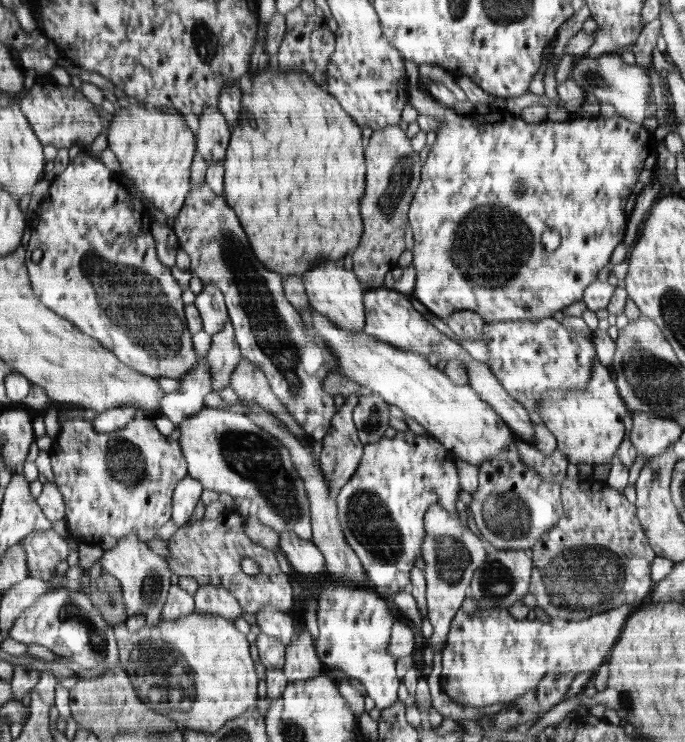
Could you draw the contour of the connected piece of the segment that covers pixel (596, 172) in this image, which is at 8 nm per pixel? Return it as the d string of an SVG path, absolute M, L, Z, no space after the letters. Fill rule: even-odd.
M410 87L409 90L409 102L414 105L416 110L418 111L420 117L432 118L437 120L444 120L445 124L440 126L434 144L432 144L432 148L428 153L427 160L424 161L424 166L422 167L422 183L421 188L418 188L418 193L416 198L413 200L412 206L410 206L410 226L413 231L414 238L414 250L413 250L413 265L417 272L417 279L415 282L415 287L413 290L414 296L422 303L430 312L430 316L435 318L439 323L443 319L448 318L448 316L453 315L454 313L460 311L472 311L476 314L479 314L485 321L496 322L496 321L537 321L540 319L545 319L553 315L559 315L559 312L562 311L566 306L570 306L570 304L574 304L574 302L582 301L583 295L585 294L585 288L588 287L588 282L596 281L596 274L600 272L600 268L604 268L604 266L608 266L608 262L610 262L610 256L612 256L612 252L614 252L614 248L618 246L618 242L624 238L624 234L626 234L626 229L628 228L628 220L630 220L630 216L632 216L632 210L634 210L634 206L636 206L636 200L644 190L646 185L652 184L654 180L654 172L658 169L657 160L658 160L658 152L656 151L656 147L659 144L659 135L660 132L650 132L648 128L644 128L643 124L637 124L637 122L631 122L627 120L627 118L623 118L622 116L612 116L612 118L603 118L601 116L596 118L579 118L573 119L564 122L558 122L558 120L549 120L545 119L538 123L530 123L529 121L521 120L519 116L511 115L510 113L504 112L493 112L487 114L479 114L474 112L471 115L458 116L458 114L454 114L454 110L443 106L442 104L435 101L428 92L425 91L424 88L416 88ZM548 228L554 228L554 230L558 230L560 233L561 242L560 245L553 252L548 252L548 250L544 249L542 245L542 234L544 234L544 230L548 230Z

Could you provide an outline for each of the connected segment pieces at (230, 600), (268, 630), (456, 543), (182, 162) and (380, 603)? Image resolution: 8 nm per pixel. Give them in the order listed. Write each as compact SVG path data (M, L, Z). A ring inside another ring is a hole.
M200 584L193 600L195 612L198 614L222 616L226 620L236 620L242 616L243 609L232 592L223 587L216 587L214 584Z
M272 606L263 607L256 613L256 624L259 626L262 633L276 638L288 646L294 638L295 628L294 620L288 613L282 613L275 610Z
M432 504L425 515L427 536L423 541L426 569L423 571L426 579L427 618L434 626L434 633L430 636L430 648L433 652L444 651L449 636L449 628L454 615L465 603L465 598L472 586L475 572L488 559L488 551L484 543L474 532L462 526L456 516L452 516L440 504Z
M121 104L110 107L114 115L108 126L108 147L114 152L116 166L134 181L154 208L176 218L190 192L190 164L194 154L194 134L178 113L163 113L158 108Z
M326 578L324 584L317 598L317 655L325 667L339 669L348 677L360 680L366 696L374 700L375 708L380 711L390 708L398 702L400 680L396 676L396 660L388 652L390 630L394 624L388 604L370 588L336 584L330 578Z

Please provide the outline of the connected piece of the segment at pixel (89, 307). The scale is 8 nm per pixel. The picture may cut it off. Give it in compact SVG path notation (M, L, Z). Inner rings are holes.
M80 153L72 161L68 163L67 168L54 180L50 185L45 186L43 197L31 215L31 236L25 255L28 264L29 279L32 281L33 290L41 299L46 307L53 309L58 316L65 317L65 320L72 322L74 326L80 329L88 336L98 339L104 347L110 349L118 359L124 361L126 365L130 365L133 369L141 373L146 373L151 377L159 378L182 378L184 374L188 374L202 358L194 345L192 345L192 333L190 333L189 324L185 316L185 304L182 301L182 288L180 284L174 280L174 276L170 274L170 268L166 268L166 264L162 263L159 256L156 256L156 238L152 238L153 228L150 228L150 218L142 206L139 199L128 196L128 192L116 182L114 178L116 174L112 174L104 162L98 162L98 159L90 157L88 154Z

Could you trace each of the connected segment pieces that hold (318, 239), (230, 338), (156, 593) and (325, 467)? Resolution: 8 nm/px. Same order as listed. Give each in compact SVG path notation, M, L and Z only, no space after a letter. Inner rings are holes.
M278 66L264 68L258 73L251 73L252 92L242 92L242 115L239 124L232 127L232 138L229 140L229 148L226 150L224 166L224 194L225 201L237 213L242 228L249 237L249 243L253 247L258 261L261 261L270 272L302 275L312 270L322 260L328 262L340 262L348 252L352 252L361 240L365 224L360 212L360 200L367 190L366 160L364 160L364 148L362 148L362 130L356 126L356 122L341 108L341 103L333 94L325 92L324 88L316 85L308 74L301 71L282 71Z
M230 320L224 331L211 335L210 339L212 339L212 342L209 346L206 361L210 364L212 391L215 394L224 390L226 386L230 386L230 376L236 370L236 366L243 356Z
M136 529L131 530L128 536L118 539L117 543L116 547L104 551L104 555L99 559L102 572L105 571L120 581L128 618L132 614L144 614L146 625L154 626L161 621L160 616L167 602L169 589L172 587L171 571L164 557L154 554L148 550L146 543L138 540Z
M356 394L346 398L332 420L333 424L330 432L321 440L323 449L318 457L318 463L321 464L320 470L324 472L325 482L329 484L329 490L340 489L344 484L348 483L354 472L357 471L358 464L361 464L362 456L364 455L365 444L360 439L356 422L353 420L353 408L356 404L358 404L358 396Z

